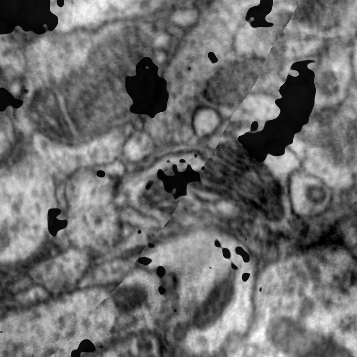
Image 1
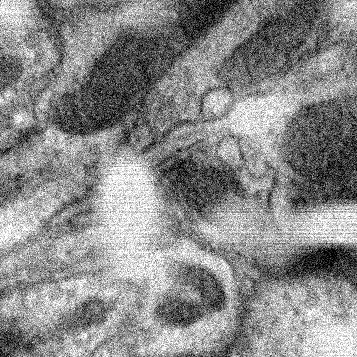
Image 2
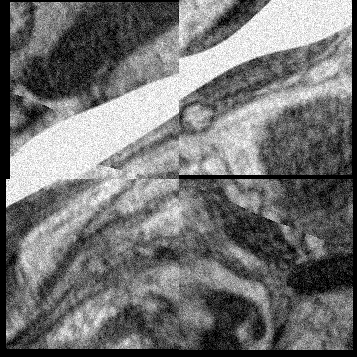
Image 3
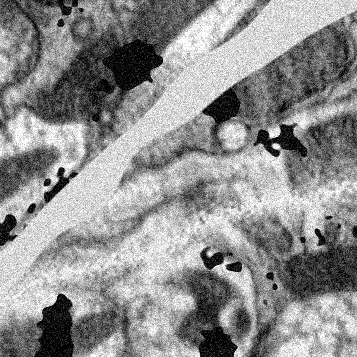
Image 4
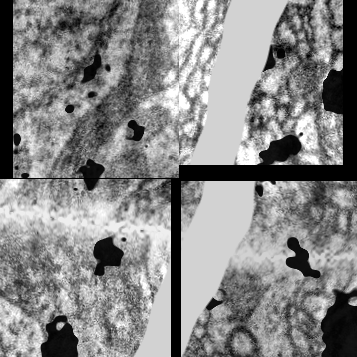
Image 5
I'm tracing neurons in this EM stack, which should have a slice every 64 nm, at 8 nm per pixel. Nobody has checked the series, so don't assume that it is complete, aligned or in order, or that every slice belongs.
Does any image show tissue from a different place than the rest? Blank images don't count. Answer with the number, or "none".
5

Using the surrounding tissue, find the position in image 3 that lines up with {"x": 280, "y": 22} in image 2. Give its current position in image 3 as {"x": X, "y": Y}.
{"x": 238, "y": 16}

